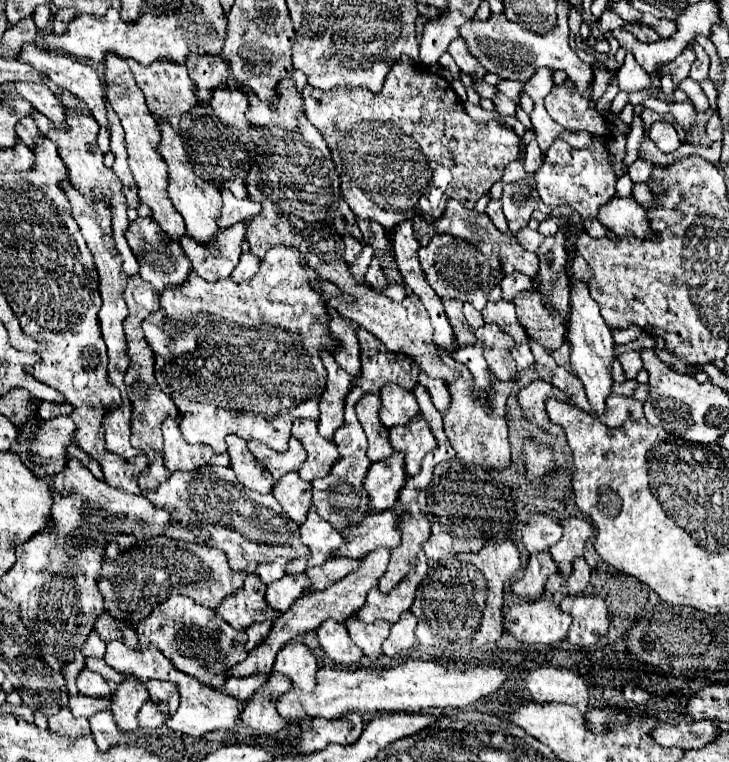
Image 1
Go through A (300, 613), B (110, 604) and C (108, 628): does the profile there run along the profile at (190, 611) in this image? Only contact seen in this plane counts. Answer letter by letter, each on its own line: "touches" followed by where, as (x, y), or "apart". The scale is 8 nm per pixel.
A: touches (237, 663)
B: touches (167, 600)
C: touches (137, 637)

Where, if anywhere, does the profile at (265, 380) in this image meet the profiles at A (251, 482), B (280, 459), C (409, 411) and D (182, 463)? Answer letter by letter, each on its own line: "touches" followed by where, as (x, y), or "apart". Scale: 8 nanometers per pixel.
A: touches (232, 434)
B: touches (268, 444)
C: apart
D: touches (195, 443)

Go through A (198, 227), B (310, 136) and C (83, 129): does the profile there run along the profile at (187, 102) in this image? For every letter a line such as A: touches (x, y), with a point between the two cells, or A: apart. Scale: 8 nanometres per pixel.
A: touches (170, 124)
B: apart
C: apart

